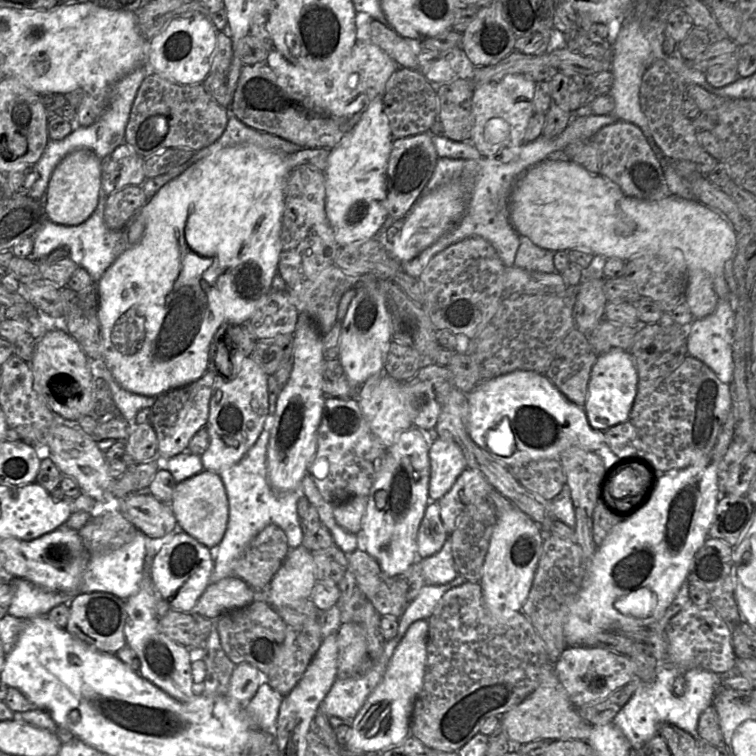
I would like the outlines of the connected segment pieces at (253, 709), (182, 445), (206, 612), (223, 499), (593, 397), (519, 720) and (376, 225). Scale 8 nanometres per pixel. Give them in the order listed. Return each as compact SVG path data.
M266 677L254 697L243 706L245 714L256 728L276 735L279 709L284 696L271 687Z
M206 371L197 381L168 391L156 398L151 407L151 425L157 437L158 456L162 460L187 451L191 438L201 428L206 427L214 379L215 374Z
M232 575L210 583L192 612L207 619L218 619L224 613L252 604L254 594L244 580Z
M203 470L199 474L178 483L170 504L178 528L210 548L216 559L216 549L224 537L229 519L228 498L219 474Z
M612 348L598 355L588 382L588 396L584 405L590 426L595 430L607 429L628 421L638 386L638 374L632 355L623 349Z
M554 665L542 670L539 684L529 696L499 717L512 743L523 744L543 739L587 741L593 728L593 725L579 716L569 700L555 674Z
M378 97L361 112L355 126L330 149L324 170L326 214L338 247L373 238L387 218L386 172L393 141L383 99Z

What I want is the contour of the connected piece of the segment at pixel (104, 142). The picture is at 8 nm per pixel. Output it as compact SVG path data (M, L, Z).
M143 65L119 80L115 84L107 109L92 125L87 127L75 126L73 131L62 140L49 140L40 160L31 168L37 172L38 178L25 193L32 199L43 200L54 169L65 156L75 150L89 149L102 159L123 144L133 103L143 80L149 72L151 71L147 65Z

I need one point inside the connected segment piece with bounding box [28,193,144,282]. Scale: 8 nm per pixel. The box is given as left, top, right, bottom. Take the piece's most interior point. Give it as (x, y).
(93, 246)

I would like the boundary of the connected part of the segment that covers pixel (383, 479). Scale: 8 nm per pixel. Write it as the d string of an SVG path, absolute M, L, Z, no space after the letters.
M413 424L408 430L403 431L400 433L393 443L391 447L389 447L380 460L378 465L378 471L376 473L373 485L371 487L370 493L368 495L367 506L366 510L362 519L362 528L361 531L366 536L366 552L374 558L379 566L381 567L382 571L389 577L397 576L403 572L405 572L415 561L418 559L417 555L417 535L420 523L423 519L426 506L429 503L429 495L428 495L428 486L429 486L429 478L430 478L430 462L429 462L429 447L423 438L423 435L419 431L418 427Z

